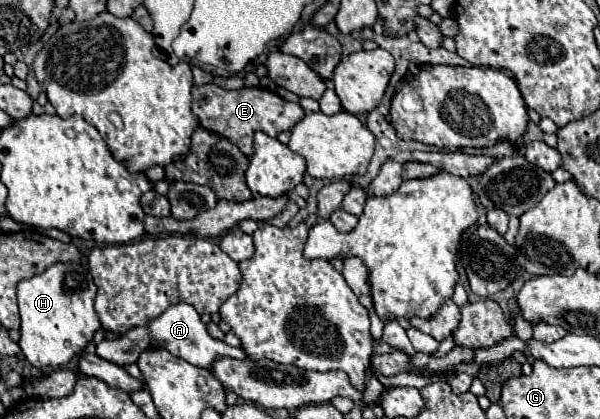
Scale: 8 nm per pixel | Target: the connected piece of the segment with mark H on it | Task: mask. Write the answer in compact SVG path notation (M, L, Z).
M59 262L49 266L43 274L21 280L17 284L17 300L21 314L19 346L29 364L39 370L61 368L79 356L101 328L99 316L93 308L97 286L83 264Z

